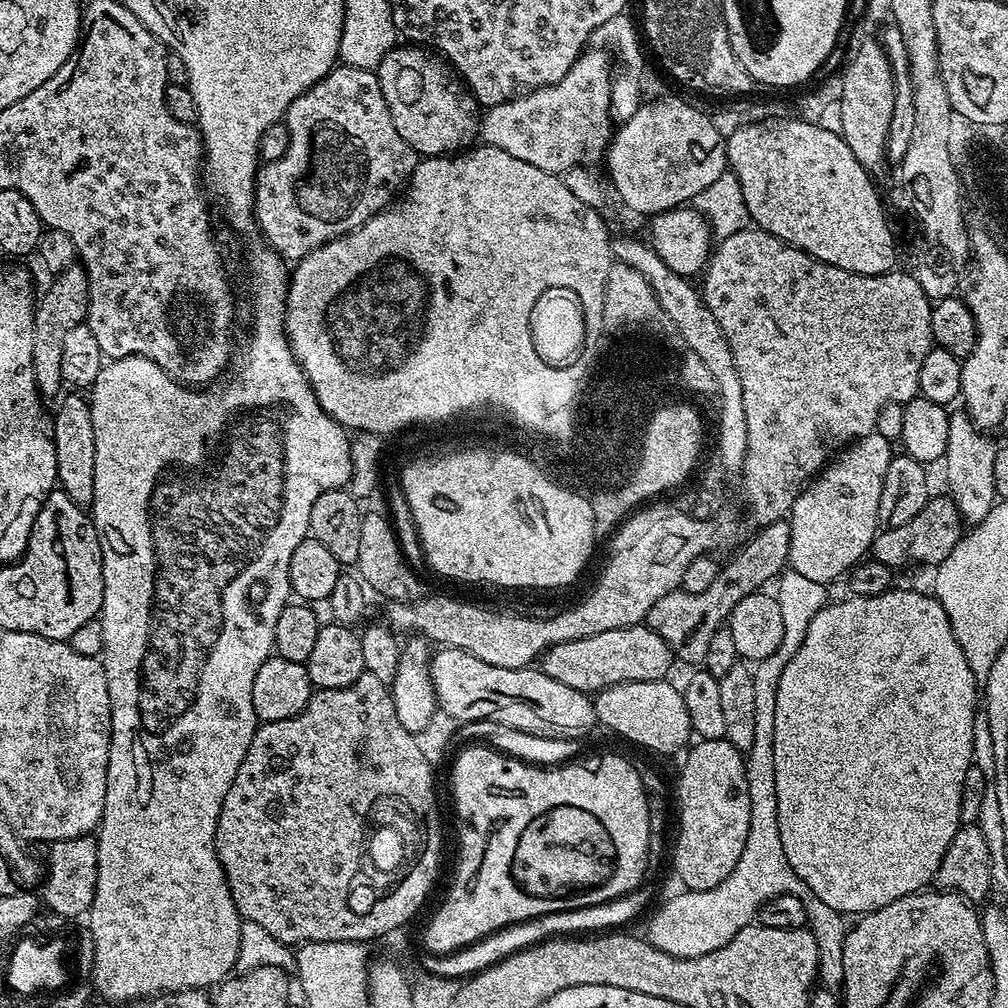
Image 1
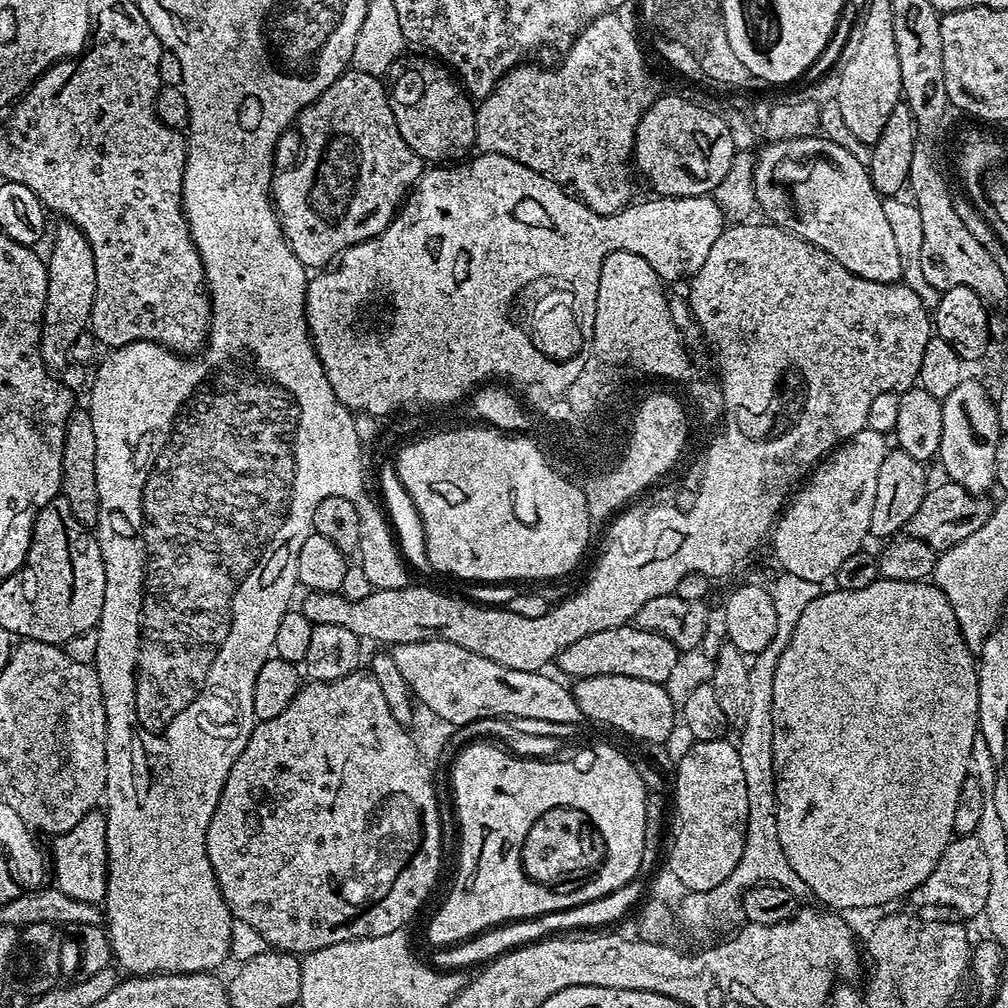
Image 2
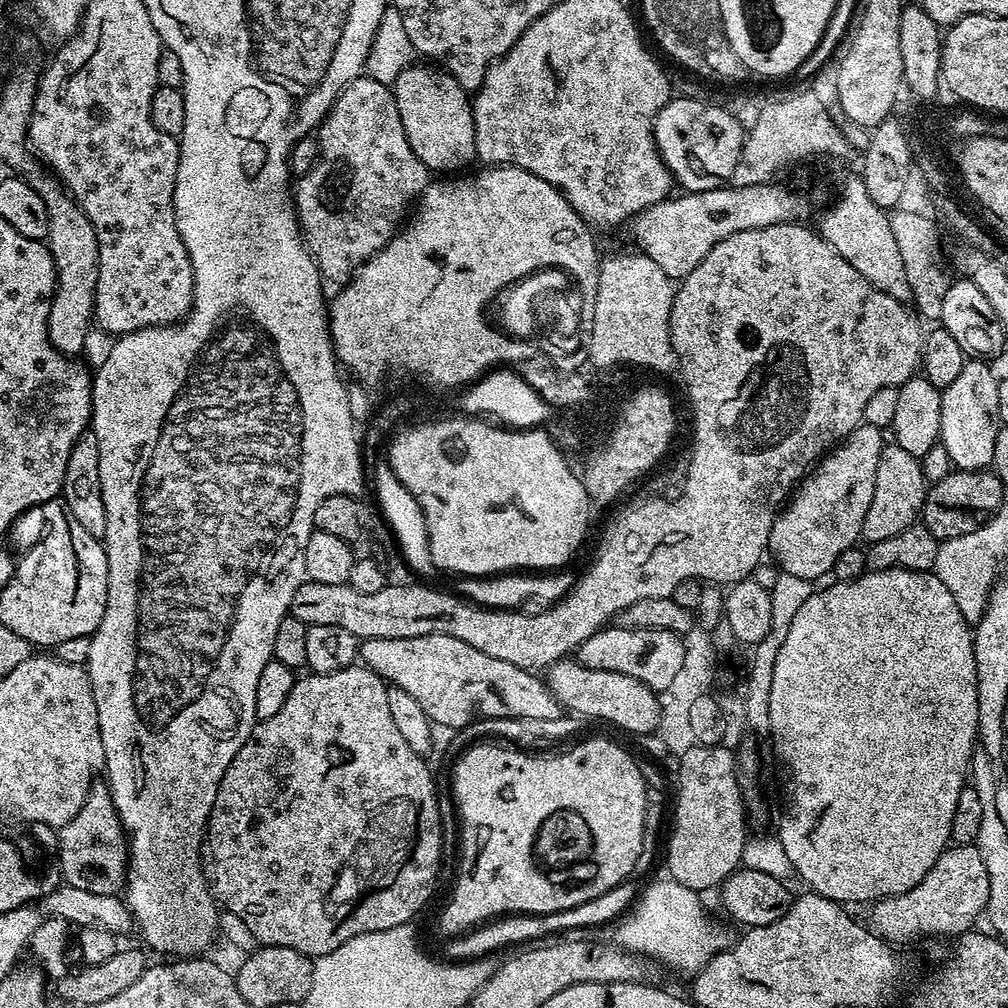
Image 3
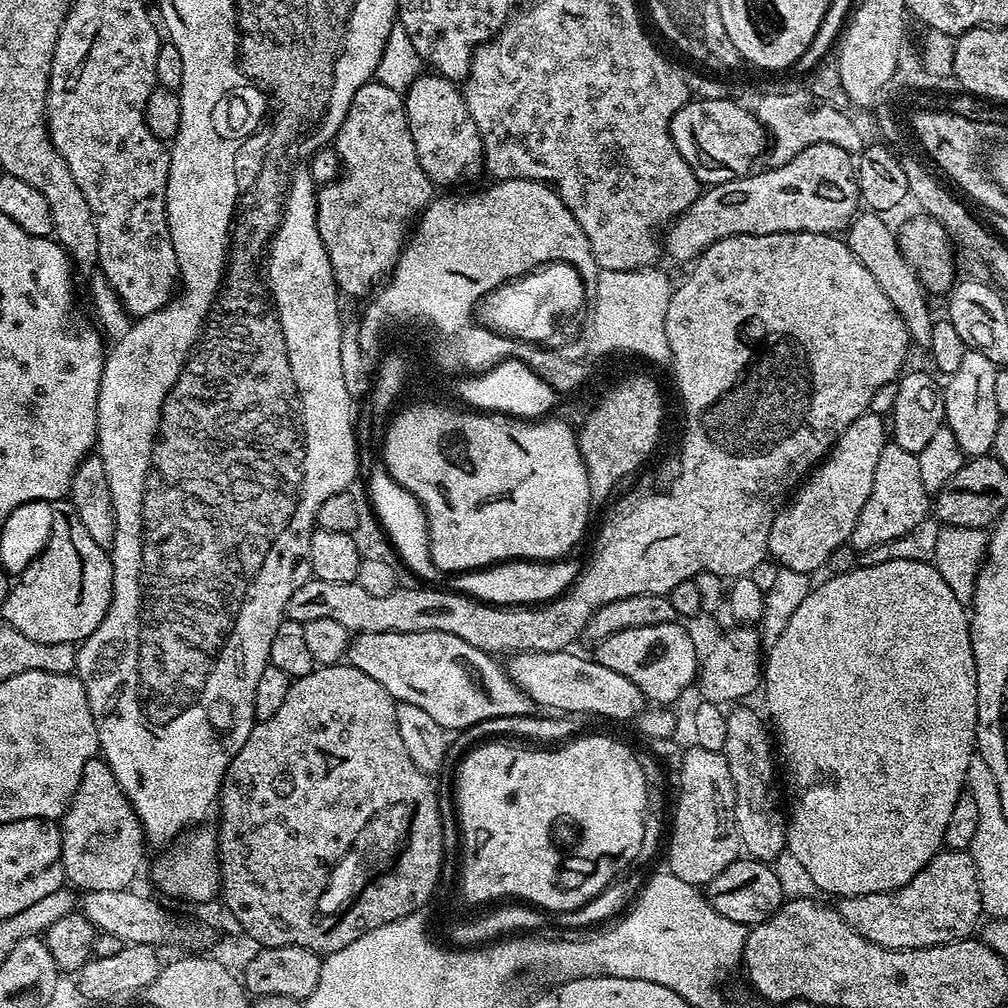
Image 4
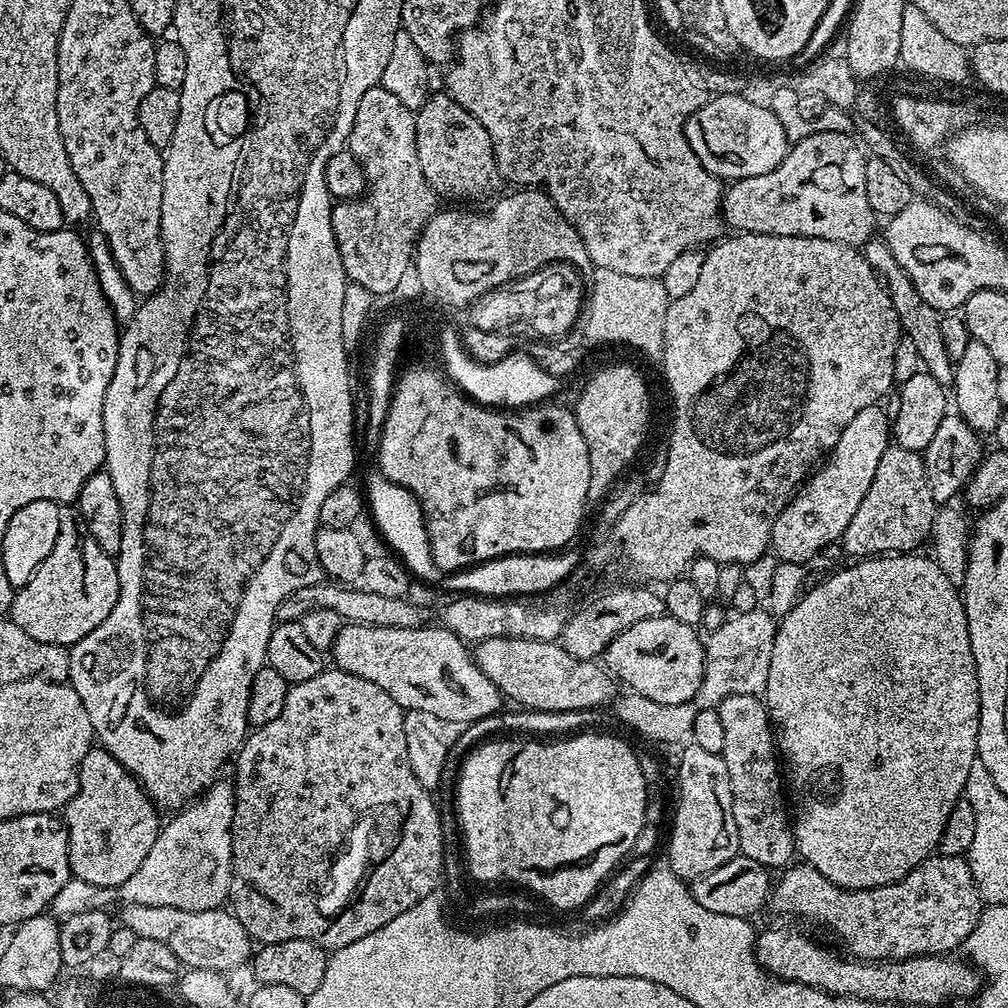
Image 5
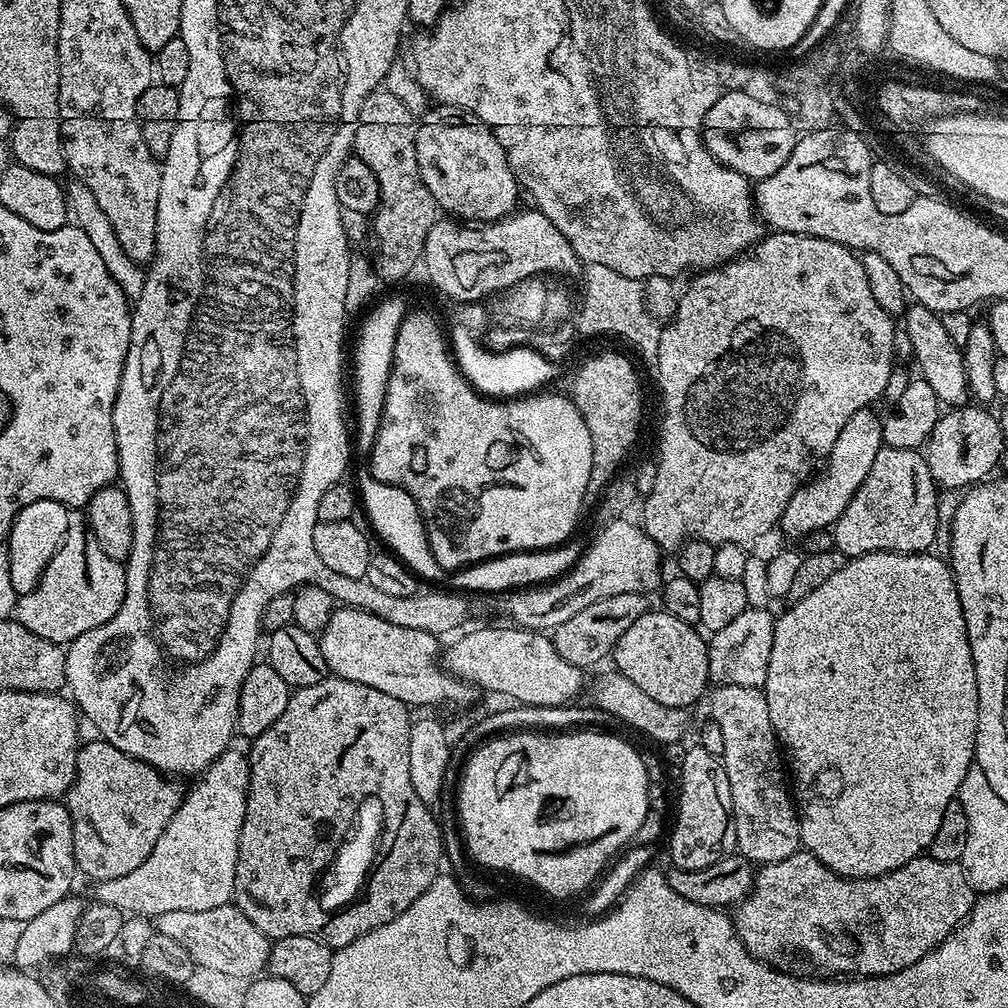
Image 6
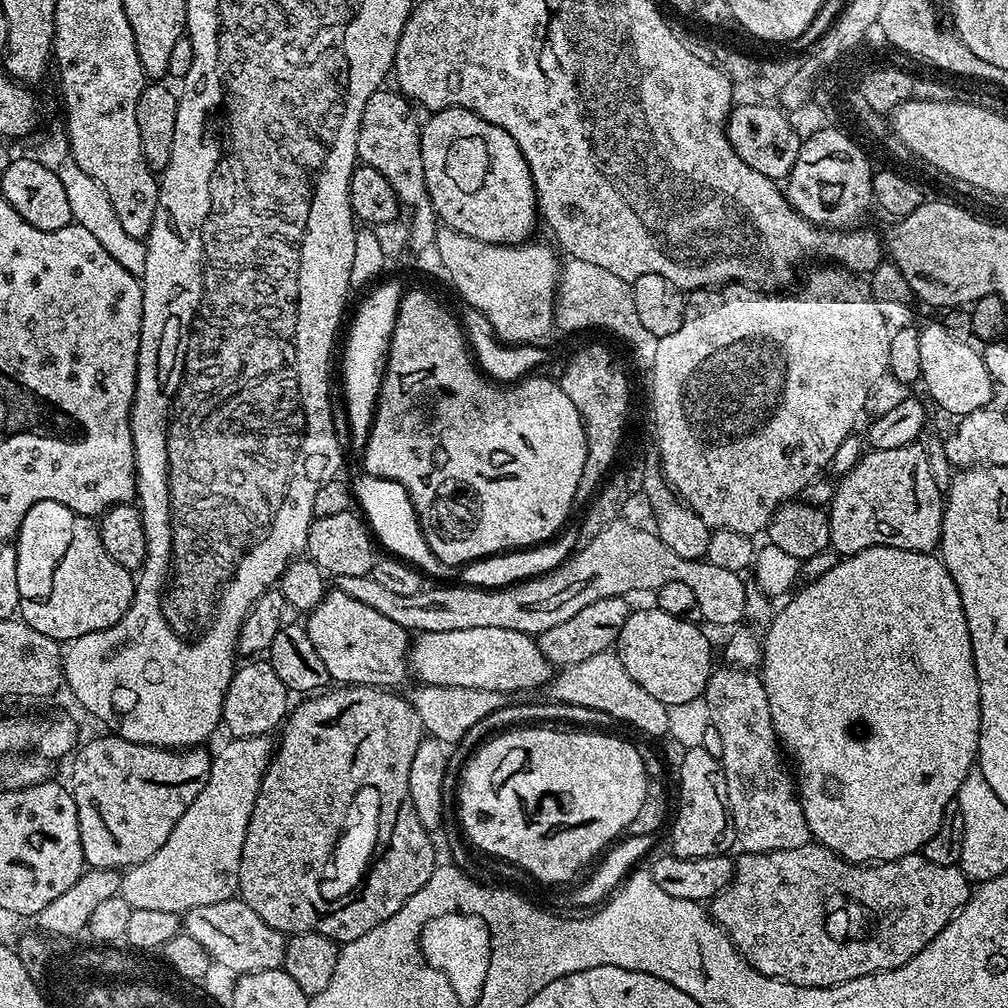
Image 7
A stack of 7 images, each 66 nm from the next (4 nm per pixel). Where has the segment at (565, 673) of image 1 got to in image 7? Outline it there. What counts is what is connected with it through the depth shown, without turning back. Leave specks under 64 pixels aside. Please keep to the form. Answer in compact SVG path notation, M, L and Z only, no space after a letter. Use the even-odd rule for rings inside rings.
M644 608L638 609L637 612L636 609L629 611L626 626L622 626L622 634L614 645L622 666L626 666L626 674L630 674L630 678L634 678L634 682L638 682L638 686L642 686L646 694L658 698L658 702L663 704L690 702L691 699L703 697L704 688L714 671L712 644L704 637L705 629L699 623L674 618L674 614L666 614L659 610L651 611L647 612Z

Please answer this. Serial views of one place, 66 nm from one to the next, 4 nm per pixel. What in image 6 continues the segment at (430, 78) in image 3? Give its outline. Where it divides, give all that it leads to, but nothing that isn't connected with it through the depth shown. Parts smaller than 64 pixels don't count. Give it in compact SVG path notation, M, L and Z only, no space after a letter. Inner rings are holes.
M467 119L431 120L417 127L416 149L422 182L426 182L437 209L460 222L502 220L517 211L516 199L522 196L522 189L506 158L506 150L491 128Z

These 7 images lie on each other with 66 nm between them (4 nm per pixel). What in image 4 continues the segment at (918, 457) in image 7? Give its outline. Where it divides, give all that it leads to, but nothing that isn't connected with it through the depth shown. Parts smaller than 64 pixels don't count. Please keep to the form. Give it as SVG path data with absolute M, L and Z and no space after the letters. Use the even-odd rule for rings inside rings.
M895 442L885 443L882 455L878 457L878 466L874 470L874 486L870 486L870 498L858 514L858 522L852 531L850 541L857 553L864 554L879 544L888 544L891 540L900 540L908 536L930 512L930 493L922 484L921 471L918 470L917 453L902 450Z

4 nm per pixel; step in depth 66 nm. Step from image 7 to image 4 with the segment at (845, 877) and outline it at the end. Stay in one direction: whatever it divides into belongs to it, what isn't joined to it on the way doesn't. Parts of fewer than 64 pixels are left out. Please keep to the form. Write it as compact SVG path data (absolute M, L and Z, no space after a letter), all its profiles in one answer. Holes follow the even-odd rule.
M941 850L925 868L914 874L914 878L910 878L910 882L906 882L906 886L895 888L892 892L843 897L838 910L859 936L890 950L914 950L965 940L973 935L972 930L983 915L976 863L971 851Z

